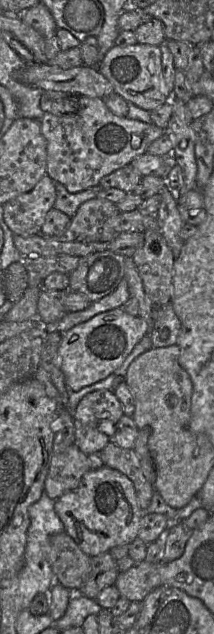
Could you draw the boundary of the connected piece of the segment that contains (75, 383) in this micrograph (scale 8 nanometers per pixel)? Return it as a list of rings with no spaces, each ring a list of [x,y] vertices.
[[[122,308],[99,313],[63,334],[58,348],[59,368],[71,391],[79,391],[107,378],[118,369],[134,346],[148,334],[150,324],[139,316],[131,316]]]

